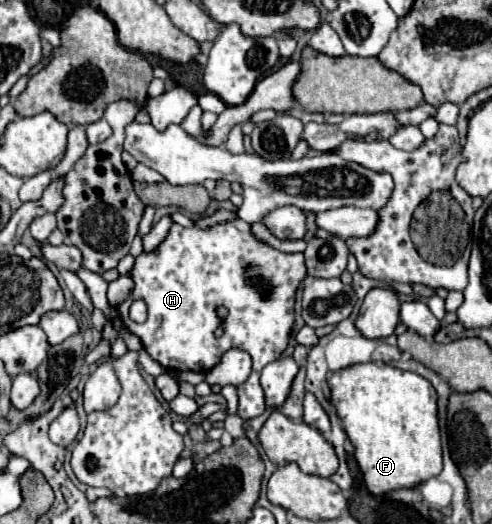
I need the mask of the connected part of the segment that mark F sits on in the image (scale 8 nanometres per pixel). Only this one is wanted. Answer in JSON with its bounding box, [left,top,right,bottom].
[329,363,441,495]

